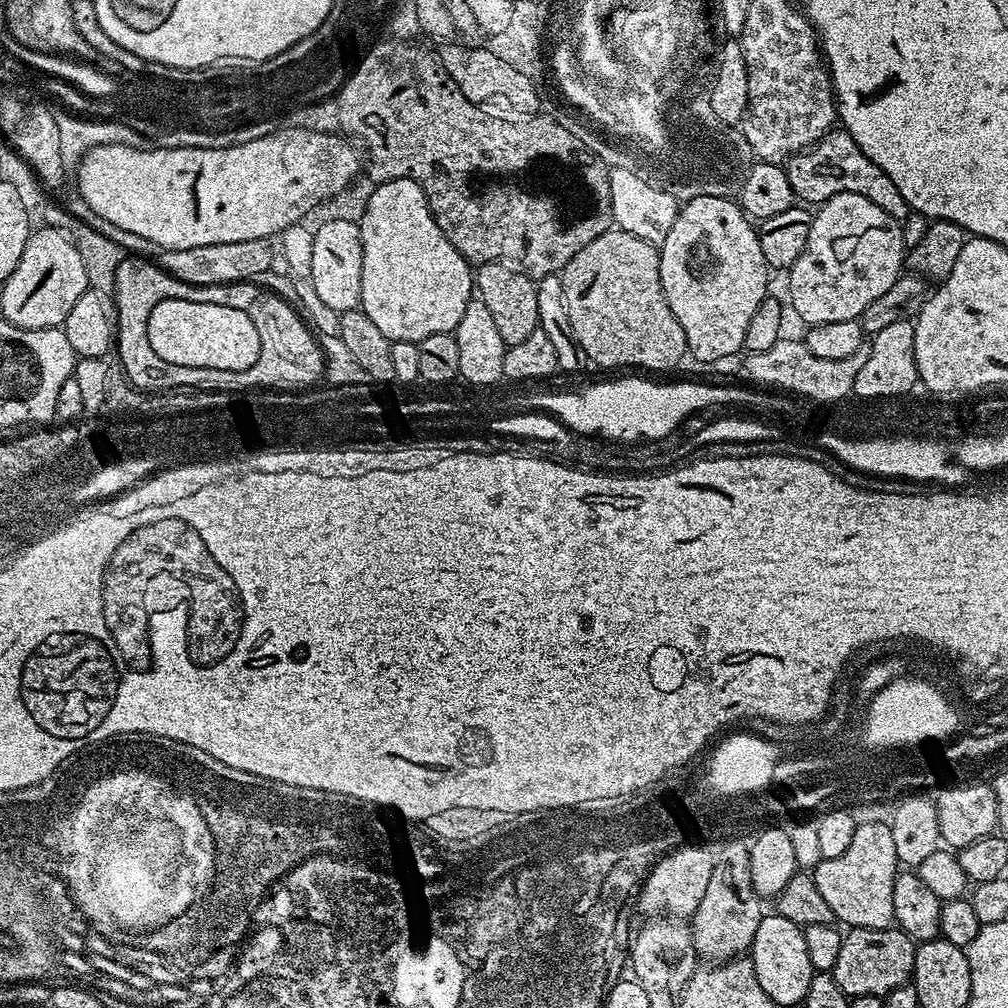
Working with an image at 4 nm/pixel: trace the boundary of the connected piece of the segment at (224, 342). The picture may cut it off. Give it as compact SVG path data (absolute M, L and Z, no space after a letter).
M163 300L150 310L148 337L154 354L174 366L210 367L211 369L245 372L254 366L259 358L258 330L254 328L249 313L242 308L231 308L210 302L190 302L189 300Z

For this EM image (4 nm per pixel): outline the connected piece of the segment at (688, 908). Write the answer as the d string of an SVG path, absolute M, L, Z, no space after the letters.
M681 846L661 856L652 865L638 893L640 908L648 914L667 914L672 918L688 918L698 910L698 902L706 895L706 885L710 882L710 870L714 870L716 857L708 846L688 848Z

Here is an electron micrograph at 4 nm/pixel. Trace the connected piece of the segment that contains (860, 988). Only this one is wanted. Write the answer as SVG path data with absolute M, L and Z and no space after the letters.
M896 926L848 928L838 946L838 962L834 962L832 977L838 982L838 990L850 998L862 994L885 997L890 990L911 981L917 947L917 941Z

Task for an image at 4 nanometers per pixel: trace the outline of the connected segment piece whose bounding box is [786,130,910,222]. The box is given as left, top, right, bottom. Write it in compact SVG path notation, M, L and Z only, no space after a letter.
M843 130L830 131L811 148L789 156L786 171L797 201L805 205L819 206L834 194L849 192L870 198L870 202L874 202L874 206L882 206L890 218L903 222L909 216L908 203L902 194L898 194L898 186L894 186L881 168L866 158L866 154L862 154L858 142L854 142L854 138L850 138L850 134Z

